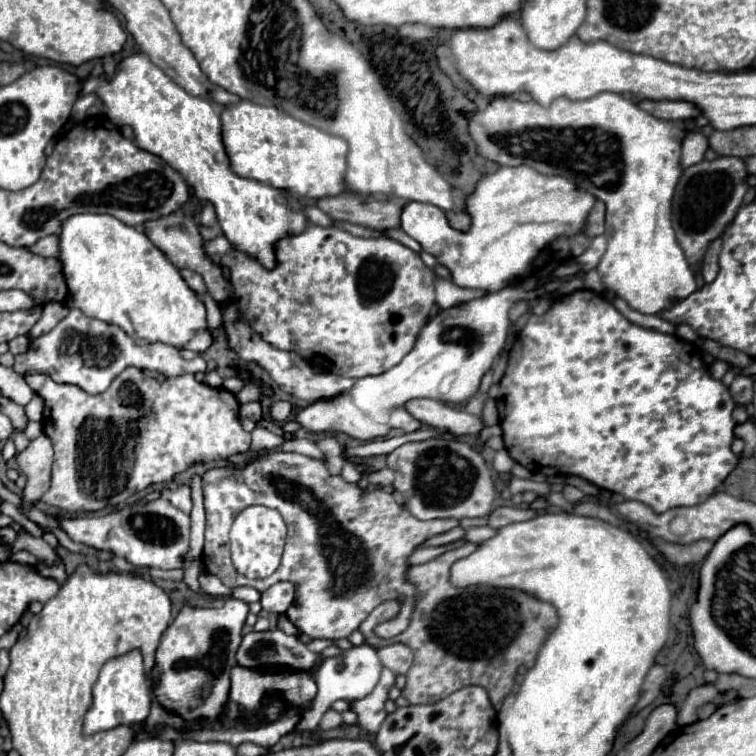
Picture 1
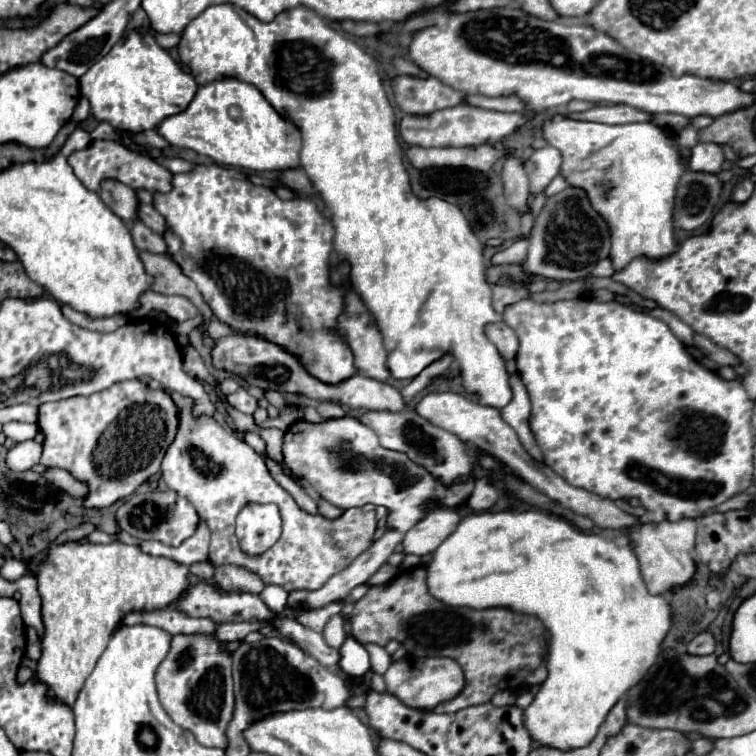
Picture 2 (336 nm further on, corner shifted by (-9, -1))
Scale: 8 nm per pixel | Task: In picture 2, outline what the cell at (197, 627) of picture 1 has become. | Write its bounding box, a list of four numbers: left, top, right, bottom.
[156,634,234,748]

